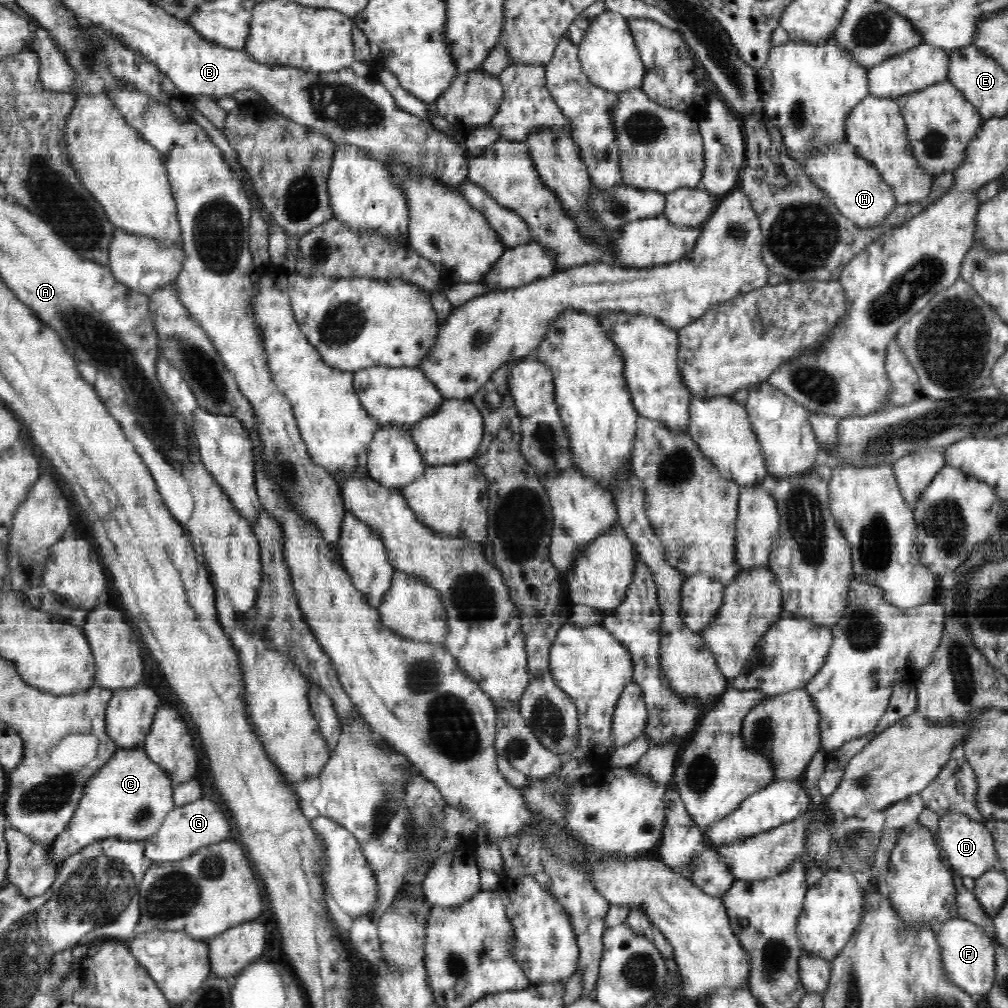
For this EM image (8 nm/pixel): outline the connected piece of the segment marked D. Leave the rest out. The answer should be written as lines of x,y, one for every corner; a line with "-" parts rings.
948,809
939,819
938,839
954,872
962,877
970,876
970,878
976,879
998,864
995,841
992,839
991,833
988,832
982,821
972,819
968,813
959,812
958,809

